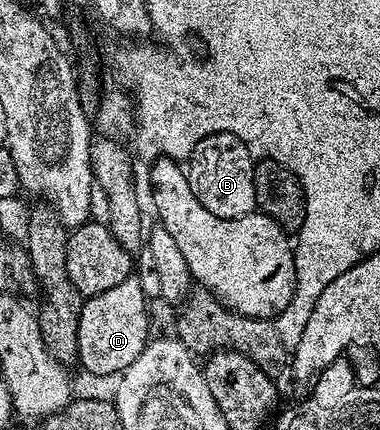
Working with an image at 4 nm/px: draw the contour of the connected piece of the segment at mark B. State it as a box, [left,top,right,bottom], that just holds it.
[187,133,257,219]

